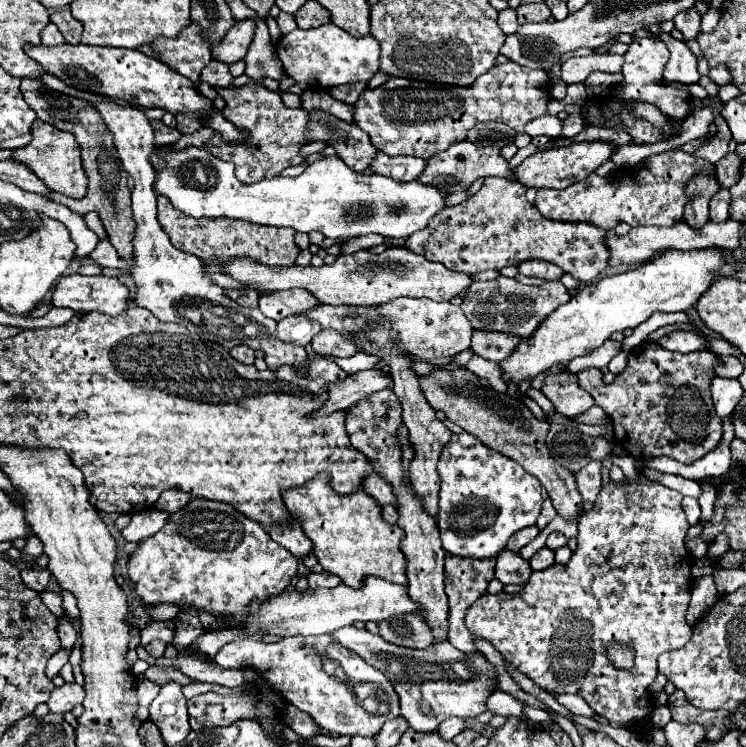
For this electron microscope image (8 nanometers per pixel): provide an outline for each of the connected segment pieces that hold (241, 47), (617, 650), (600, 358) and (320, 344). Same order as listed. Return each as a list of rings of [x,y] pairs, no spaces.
[[[240,20],[236,22],[224,36],[220,44],[212,46],[212,58],[220,60],[224,64],[234,64],[238,60],[244,60],[246,50],[254,36],[254,22],[252,20]]]
[[[610,644],[608,660],[612,660],[612,664],[616,664],[618,668],[630,670],[632,664],[634,664],[634,660],[632,660],[632,646],[630,644]]]
[[[606,340],[600,348],[596,348],[592,354],[588,356],[580,356],[580,358],[574,358],[566,370],[570,372],[582,372],[584,368],[604,368],[608,366],[608,362],[620,352],[620,342],[614,342],[614,340]]]
[[[322,330],[312,338],[312,350],[326,358],[348,358],[358,352],[356,344],[348,336],[340,336],[332,330]]]

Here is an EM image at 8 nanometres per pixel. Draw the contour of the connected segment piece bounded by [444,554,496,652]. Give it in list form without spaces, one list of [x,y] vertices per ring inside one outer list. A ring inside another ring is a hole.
[[[452,554],[446,556],[444,578],[446,578],[446,596],[448,596],[448,604],[450,604],[450,612],[448,612],[448,622],[450,622],[448,642],[452,642],[462,652],[478,652],[474,642],[472,642],[472,634],[464,626],[464,616],[466,616],[466,610],[486,592],[490,580],[494,578],[494,566],[496,566],[496,558],[464,560],[464,558],[452,556]]]

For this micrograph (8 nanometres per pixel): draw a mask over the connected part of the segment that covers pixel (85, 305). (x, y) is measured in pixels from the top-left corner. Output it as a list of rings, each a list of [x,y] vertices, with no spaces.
[[[72,274],[60,278],[52,292],[52,306],[72,308],[74,312],[102,312],[118,316],[128,308],[128,288],[108,276]]]

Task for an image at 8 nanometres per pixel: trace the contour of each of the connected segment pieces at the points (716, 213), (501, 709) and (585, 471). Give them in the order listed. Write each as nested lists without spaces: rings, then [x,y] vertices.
[[[720,188],[716,196],[710,200],[710,220],[712,222],[724,222],[728,220],[728,208],[730,208],[730,192]]]
[[[494,692],[492,696],[490,696],[490,704],[488,704],[488,708],[494,712],[494,714],[500,714],[500,716],[522,716],[522,710],[524,710],[524,702],[520,702],[520,700],[516,700],[516,698],[512,698],[510,694],[506,694],[506,692]]]
[[[590,462],[590,464],[586,464],[582,470],[578,470],[574,474],[578,492],[582,494],[584,502],[594,502],[596,500],[600,488],[602,488],[600,472],[602,472],[602,462]]]

